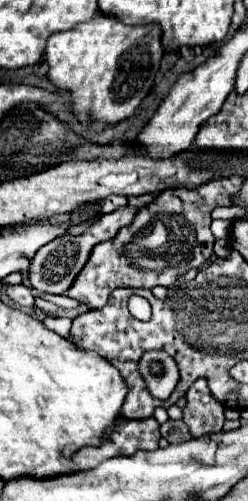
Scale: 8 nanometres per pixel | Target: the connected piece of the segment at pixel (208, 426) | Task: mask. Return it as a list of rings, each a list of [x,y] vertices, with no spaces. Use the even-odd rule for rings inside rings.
[[[194,381],[194,385],[186,393],[186,405],[182,409],[184,423],[190,427],[192,437],[204,437],[222,431],[222,409],[222,403],[210,393],[206,381]]]

